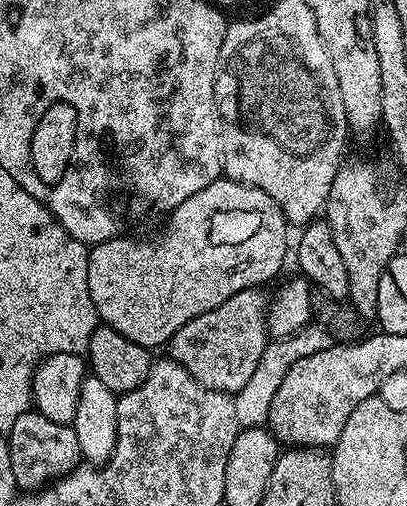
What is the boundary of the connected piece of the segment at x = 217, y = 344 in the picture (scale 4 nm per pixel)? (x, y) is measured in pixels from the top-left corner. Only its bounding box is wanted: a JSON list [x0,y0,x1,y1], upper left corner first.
[167,288,271,394]

